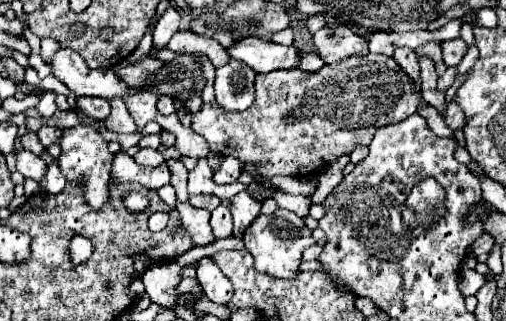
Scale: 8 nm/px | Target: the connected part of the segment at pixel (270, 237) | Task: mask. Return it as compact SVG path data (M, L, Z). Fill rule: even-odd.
M276 209L272 215L258 215L254 223L246 229L242 239L246 251L254 257L254 267L258 271L286 279L292 279L298 273L298 265L302 263L302 251L316 243L310 235L310 229L304 227L302 219L286 209Z

